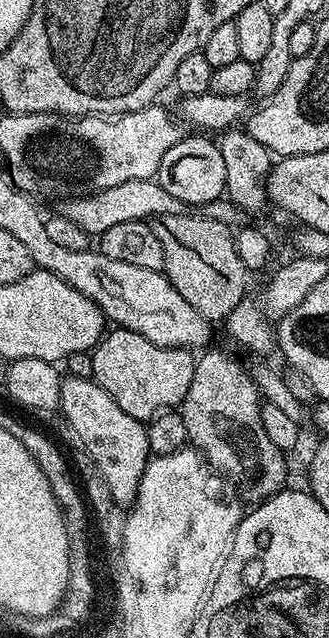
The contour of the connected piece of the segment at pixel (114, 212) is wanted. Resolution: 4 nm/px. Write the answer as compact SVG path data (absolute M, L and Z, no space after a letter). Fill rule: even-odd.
M130 179L130 183L118 183L118 187L92 193L89 197L73 197L65 200L63 205L63 217L78 223L78 227L82 227L82 231L90 235L110 231L110 227L118 227L118 223L148 221L160 216L186 213L182 199L174 199L174 195L170 195L170 191L166 191L155 179Z

